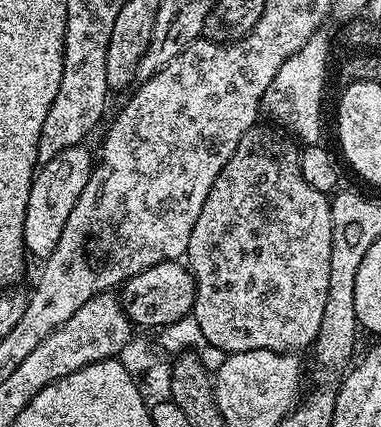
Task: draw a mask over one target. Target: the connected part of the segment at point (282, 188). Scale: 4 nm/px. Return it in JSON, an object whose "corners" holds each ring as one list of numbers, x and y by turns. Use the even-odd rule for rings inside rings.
{"corners":[[259,122,246,131,244,138,240,138,240,146,236,146,224,170,220,170,216,182,212,182,208,202,204,202,204,210,200,210,196,226,192,226,192,238,188,238,188,250,184,257,196,282,196,302,192,313,194,320,198,323,200,334,204,334,207,344,216,346,223,354,244,350,272,350,298,354,301,353,301,348,309,349,313,345,316,334,320,334,320,322,324,322,324,302,328,298,328,273,332,259,331,197,320,190,312,190,312,186,304,182,304,174,300,174,302,154,299,145,285,131,265,123]]}

